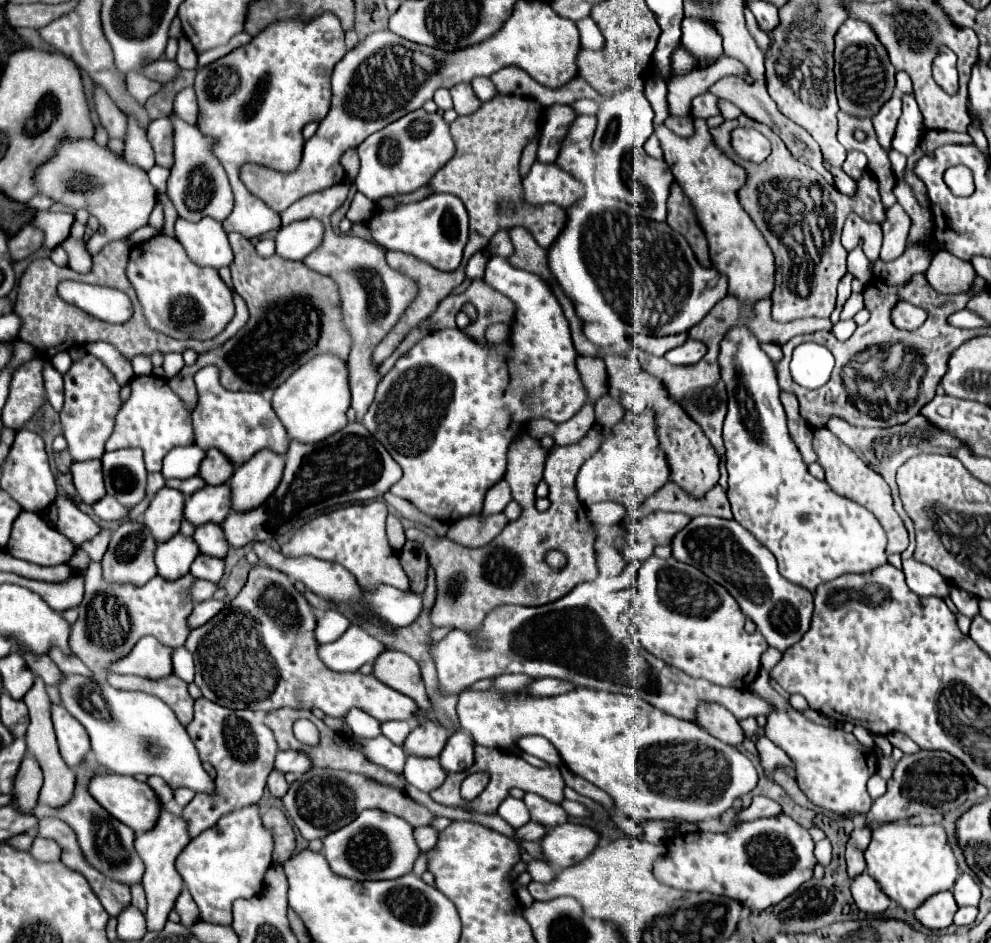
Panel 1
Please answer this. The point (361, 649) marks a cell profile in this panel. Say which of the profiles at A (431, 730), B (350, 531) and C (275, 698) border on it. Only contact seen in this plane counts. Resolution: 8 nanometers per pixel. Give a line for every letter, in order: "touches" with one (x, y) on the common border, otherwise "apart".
A: apart
B: apart
C: touches (328, 667)

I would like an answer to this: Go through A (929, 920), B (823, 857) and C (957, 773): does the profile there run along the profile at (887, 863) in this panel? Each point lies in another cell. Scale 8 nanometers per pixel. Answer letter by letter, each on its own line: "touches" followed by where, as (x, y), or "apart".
A: touches (929, 897)
B: apart
C: touches (893, 822)

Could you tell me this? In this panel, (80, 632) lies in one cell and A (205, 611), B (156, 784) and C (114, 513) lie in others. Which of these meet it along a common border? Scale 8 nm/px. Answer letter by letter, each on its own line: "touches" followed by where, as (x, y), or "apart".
A: touches (187, 616)
B: apart
C: apart

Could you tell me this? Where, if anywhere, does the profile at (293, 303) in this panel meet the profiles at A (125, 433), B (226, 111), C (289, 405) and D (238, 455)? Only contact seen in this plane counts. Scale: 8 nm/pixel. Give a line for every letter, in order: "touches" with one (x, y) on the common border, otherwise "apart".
A: touches (177, 396)
B: touches (239, 233)
C: touches (307, 361)
D: touches (220, 384)

